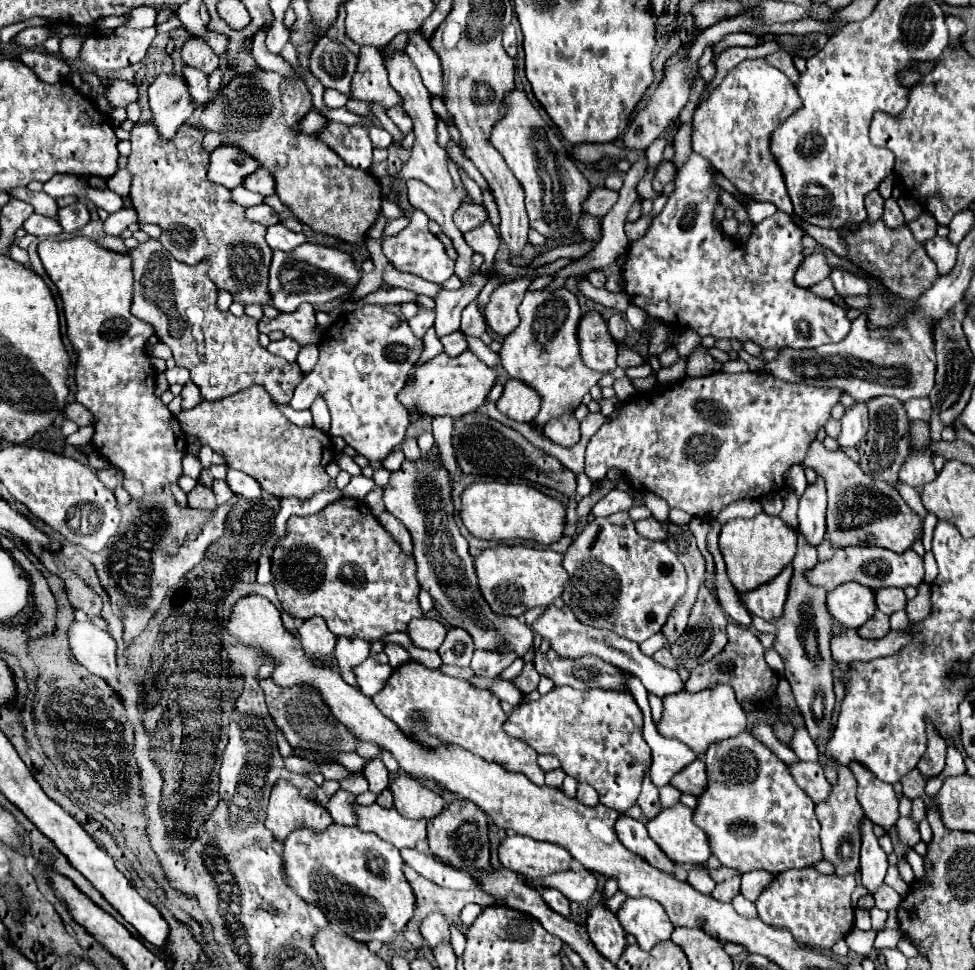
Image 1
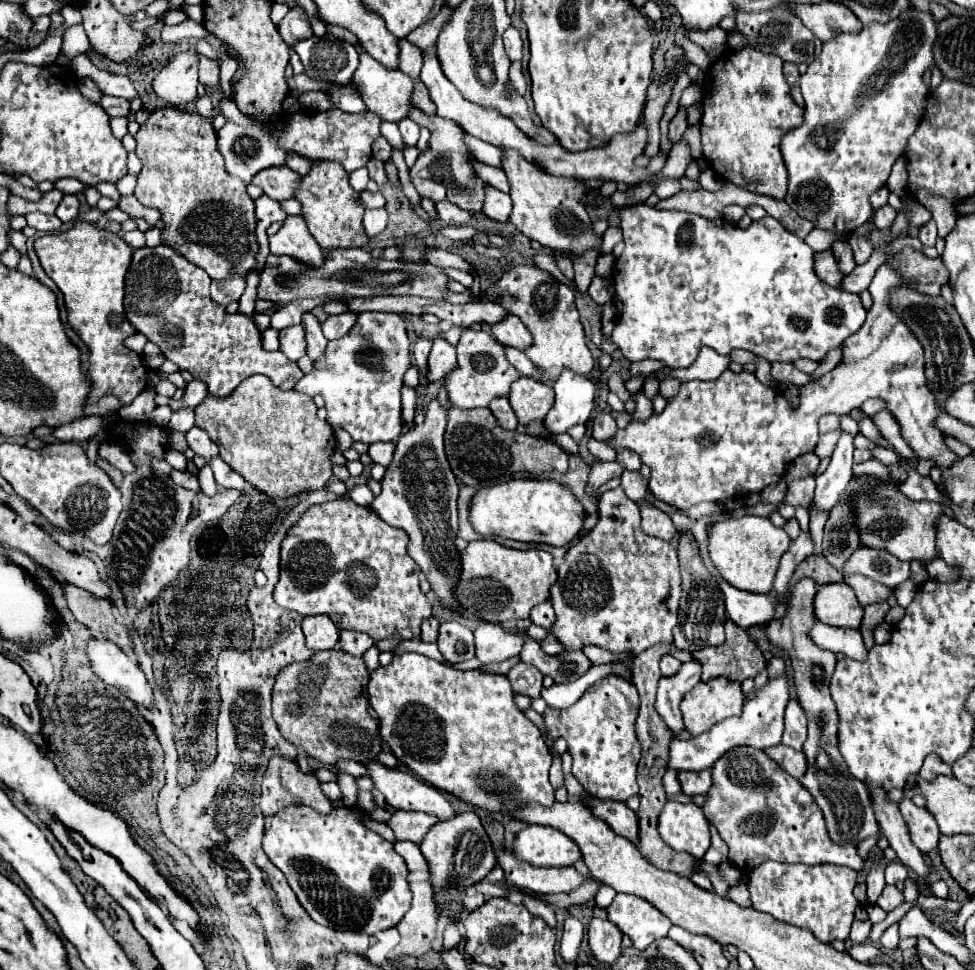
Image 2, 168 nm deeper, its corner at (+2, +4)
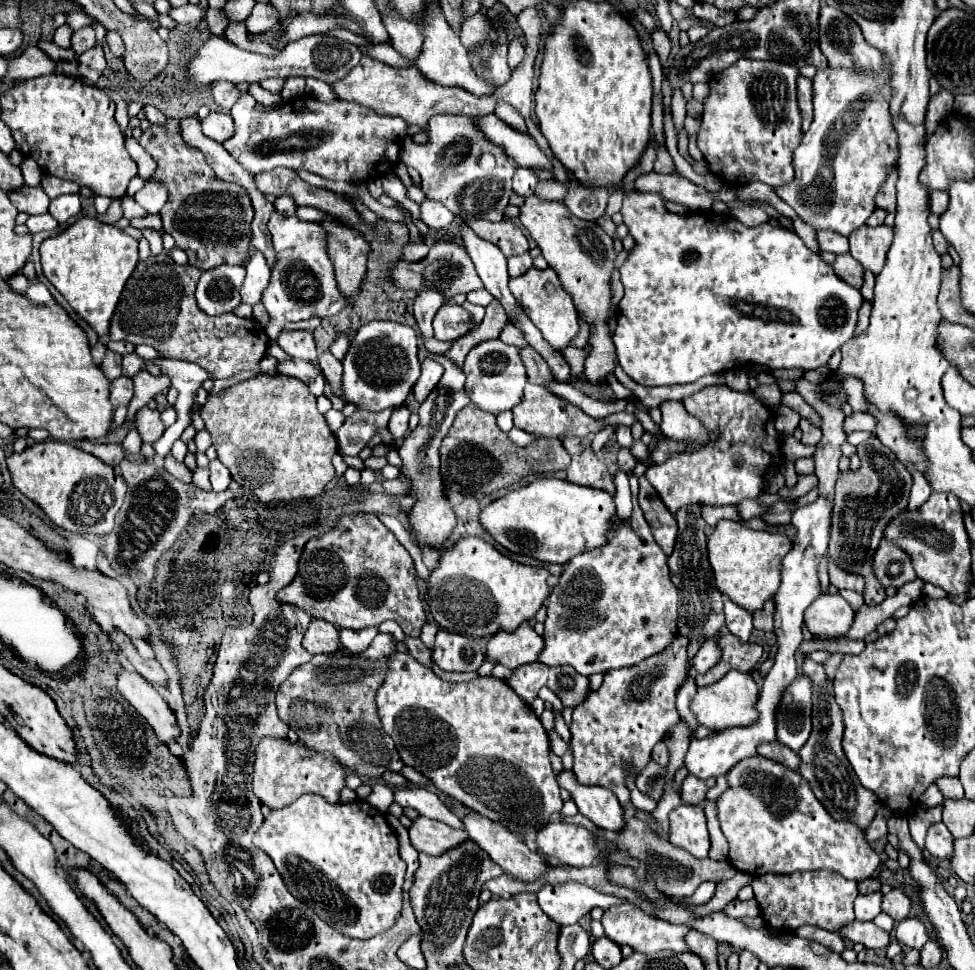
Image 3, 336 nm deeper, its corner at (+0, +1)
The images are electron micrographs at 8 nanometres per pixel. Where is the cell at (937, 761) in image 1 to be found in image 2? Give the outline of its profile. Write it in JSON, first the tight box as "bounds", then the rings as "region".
{"bounds":[920,753,952,781],"region":[[[930,753],[926,759],[924,759],[924,765],[920,769],[920,777],[926,779],[926,781],[932,781],[936,775],[952,775],[952,769],[950,765],[946,765],[944,761],[940,761],[940,757],[936,753]]]}

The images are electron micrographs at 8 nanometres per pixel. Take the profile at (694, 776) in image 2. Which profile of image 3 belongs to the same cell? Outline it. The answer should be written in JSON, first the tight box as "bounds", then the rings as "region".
{"bounds":[680,774,714,804],"region":[[[692,774],[686,776],[682,788],[680,788],[680,798],[686,804],[700,804],[702,800],[706,800],[706,792],[712,788],[714,780],[700,780]]]}

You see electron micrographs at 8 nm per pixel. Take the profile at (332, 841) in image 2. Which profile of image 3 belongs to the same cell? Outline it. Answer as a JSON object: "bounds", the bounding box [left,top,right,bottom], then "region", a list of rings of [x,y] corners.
{"bounds":[254,794,406,938],"region":[[[304,794],[290,806],[272,810],[256,830],[254,844],[272,858],[288,892],[312,908],[326,924],[340,928],[340,932],[352,938],[372,938],[396,924],[402,908],[406,864],[398,854],[398,838],[394,830],[382,812],[366,800],[330,804],[322,796]]]}

